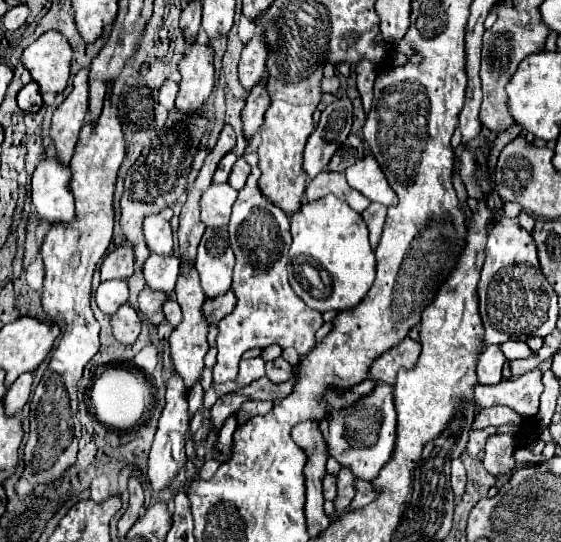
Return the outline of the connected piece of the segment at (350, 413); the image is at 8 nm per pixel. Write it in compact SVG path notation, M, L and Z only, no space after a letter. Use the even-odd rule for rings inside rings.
M378 382L372 394L360 398L356 404L342 410L338 418L328 416L328 440L326 440L330 454L342 464L350 466L352 472L362 480L374 480L382 466L392 458L396 448L396 408L392 400L392 386ZM358 432L364 436L374 436L372 446L358 446Z

